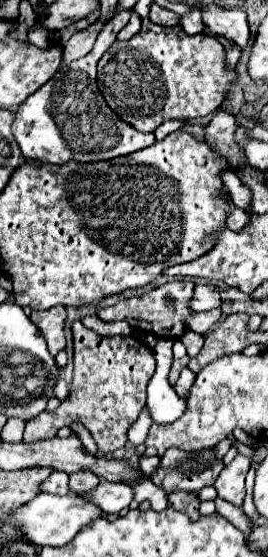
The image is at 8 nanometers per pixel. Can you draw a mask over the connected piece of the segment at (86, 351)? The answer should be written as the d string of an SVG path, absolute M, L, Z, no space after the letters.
M81 321L73 323L75 339L75 373L69 397L55 413L39 413L25 423L23 441L51 439L57 431L71 423L81 423L95 439L101 453L113 453L127 443L127 429L137 421L145 405L145 387L155 373L153 351L135 337L101 337L87 329Z

